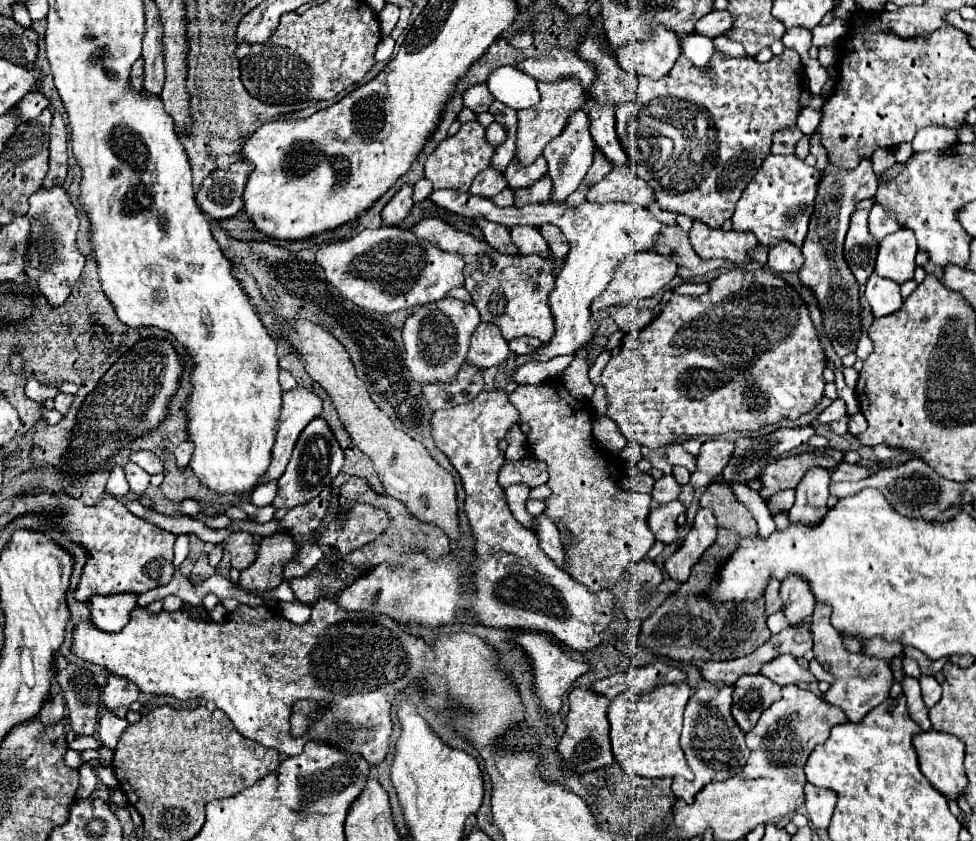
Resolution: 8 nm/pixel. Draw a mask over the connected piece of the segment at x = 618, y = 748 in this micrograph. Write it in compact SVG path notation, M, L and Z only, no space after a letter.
M688 683L660 685L650 693L620 693L610 701L608 721L610 721L610 739L612 753L616 763L628 775L640 777L692 777L684 753L680 749L680 731L682 731L682 713L692 689Z

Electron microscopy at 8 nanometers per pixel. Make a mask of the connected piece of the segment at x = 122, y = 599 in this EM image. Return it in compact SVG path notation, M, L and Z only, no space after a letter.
M118 593L118 595L102 595L90 599L90 615L92 623L108 633L118 633L128 621L130 613L138 607L136 593Z

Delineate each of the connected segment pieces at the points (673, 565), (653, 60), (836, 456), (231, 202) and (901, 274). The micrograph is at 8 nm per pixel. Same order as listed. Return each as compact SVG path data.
M700 509L694 517L694 523L690 525L690 531L688 531L684 543L664 563L668 575L672 579L684 583L690 577L692 565L714 543L714 537L716 537L714 515L710 513L710 509Z
M656 23L648 29L648 37L642 43L630 43L620 49L618 63L634 75L660 79L674 67L678 57L676 33L664 23Z
M802 451L792 457L776 459L774 463L766 465L766 469L762 471L760 495L764 499L770 499L772 495L776 495L784 489L796 487L808 469L812 469L816 465L832 469L840 461L842 461L840 451Z
M236 161L228 169L214 169L196 193L196 203L200 209L218 221L242 211L246 173L250 173L250 165L246 165L246 161Z
M900 229L888 235L878 247L876 273L880 277L888 277L888 279L904 283L914 277L916 253L918 253L918 245L910 229Z

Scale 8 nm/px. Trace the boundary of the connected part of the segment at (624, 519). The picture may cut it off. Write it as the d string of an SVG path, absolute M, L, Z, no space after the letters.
M550 381L542 385L518 385L510 395L508 401L514 405L514 409L520 413L518 423L524 423L530 427L528 431L528 447L534 455L534 459L544 461L548 465L548 487L552 489L552 495L546 499L544 515L552 517L554 521L560 521L566 531L574 537L570 545L564 549L564 571L578 583L586 585L590 591L602 591L610 589L624 569L638 563L646 557L650 547L654 545L654 535L650 533L646 519L650 513L650 495L648 493L636 493L630 489L624 489L620 483L620 477L610 467L610 461L606 455L594 445L592 437L592 407L584 399L576 399L568 393L562 381Z

